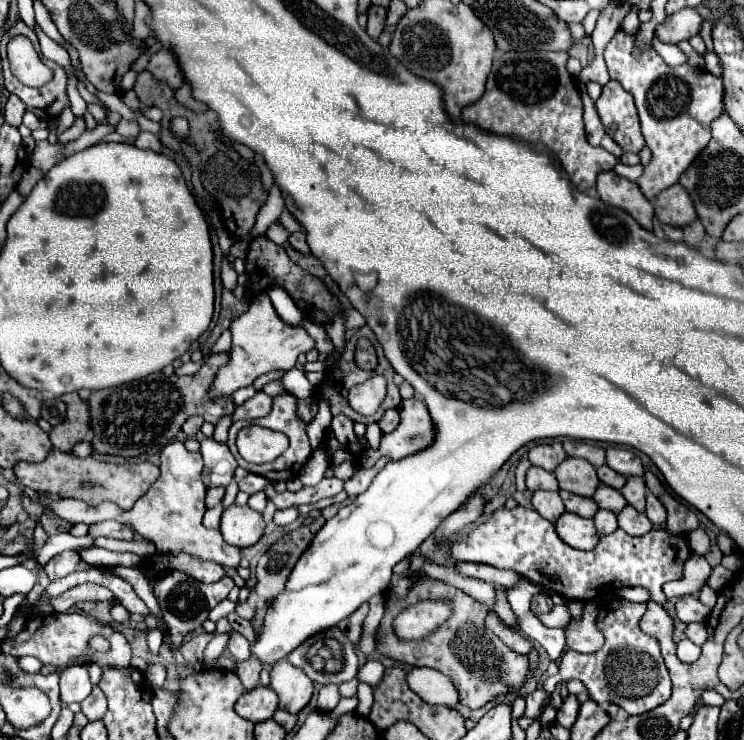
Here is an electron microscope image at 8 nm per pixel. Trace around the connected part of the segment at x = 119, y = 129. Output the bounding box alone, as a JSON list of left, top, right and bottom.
[115,120,139,136]

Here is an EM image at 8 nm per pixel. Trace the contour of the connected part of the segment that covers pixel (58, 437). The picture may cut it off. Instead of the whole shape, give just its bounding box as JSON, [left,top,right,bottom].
[49,392,91,450]

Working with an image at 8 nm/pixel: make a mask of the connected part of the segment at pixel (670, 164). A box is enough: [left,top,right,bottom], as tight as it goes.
[605,32,723,200]

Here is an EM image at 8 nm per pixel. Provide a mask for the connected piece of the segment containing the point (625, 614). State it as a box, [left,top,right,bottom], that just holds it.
[543,602,671,714]

